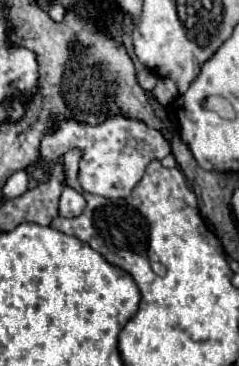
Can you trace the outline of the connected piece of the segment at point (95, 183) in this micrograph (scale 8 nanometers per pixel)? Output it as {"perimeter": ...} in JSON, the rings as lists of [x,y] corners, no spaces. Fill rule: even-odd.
{"perimeter":[[[113,116],[107,118],[105,124],[99,126],[87,126],[79,124],[75,120],[65,120],[65,122],[55,122],[55,132],[49,130],[43,140],[41,140],[41,162],[29,168],[29,172],[41,180],[45,172],[41,170],[41,164],[53,164],[59,160],[65,152],[79,148],[83,150],[81,158],[81,168],[79,168],[79,182],[85,192],[117,200],[117,198],[127,198],[137,182],[141,180],[145,166],[149,160],[157,158],[161,160],[171,152],[167,140],[141,120],[131,120],[125,116]]]}

